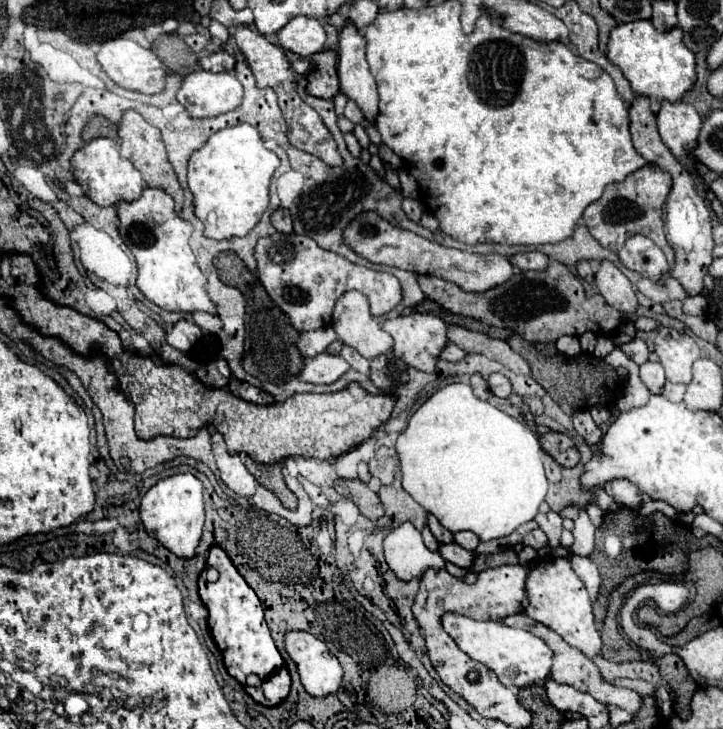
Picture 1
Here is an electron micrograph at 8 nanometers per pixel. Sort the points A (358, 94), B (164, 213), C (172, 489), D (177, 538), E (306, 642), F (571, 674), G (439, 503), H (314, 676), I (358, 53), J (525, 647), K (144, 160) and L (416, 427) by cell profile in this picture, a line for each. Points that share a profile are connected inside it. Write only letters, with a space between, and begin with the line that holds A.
A I
B
C D
E H
F
G L
J
K

